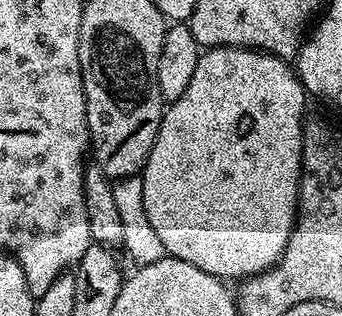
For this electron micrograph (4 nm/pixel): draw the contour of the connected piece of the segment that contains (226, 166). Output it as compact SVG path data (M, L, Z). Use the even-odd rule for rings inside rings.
M213 47L204 50L197 61L197 70L185 93L177 97L163 113L157 137L153 141L153 149L147 158L145 168L145 186L147 200L145 213L149 213L149 225L161 237L164 252L170 258L189 261L189 265L197 265L197 269L205 269L205 273L216 275L224 281L250 279L252 275L260 275L283 257L291 232L295 230L295 216L299 210L299 178L303 175L303 110L307 107L309 96L299 82L298 74L292 64L276 55L268 55L261 51L252 51L250 47Z

